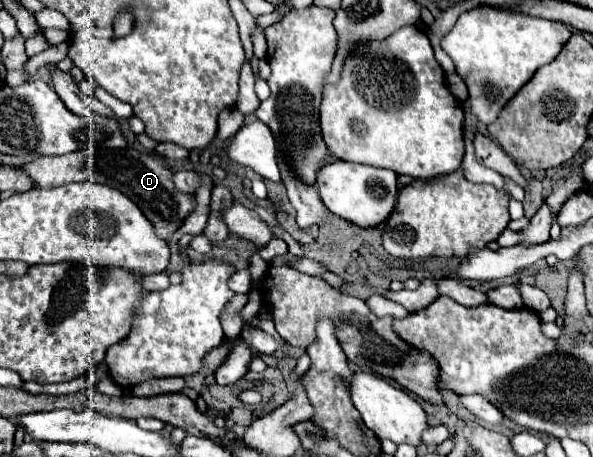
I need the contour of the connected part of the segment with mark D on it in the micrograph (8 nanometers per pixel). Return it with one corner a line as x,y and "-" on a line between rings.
134,148
126,150
80,150
66,156
40,156
38,160
22,166
36,186
52,188
62,186
68,182
98,182
108,184
110,188
120,190
126,194
132,202
138,204
138,208
144,212
144,216
154,224
156,234
164,240
168,240
180,226
182,220
194,210
196,200
190,194
180,194
172,186
172,172
154,156
142,154

